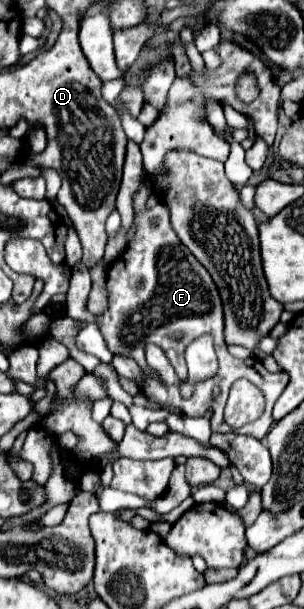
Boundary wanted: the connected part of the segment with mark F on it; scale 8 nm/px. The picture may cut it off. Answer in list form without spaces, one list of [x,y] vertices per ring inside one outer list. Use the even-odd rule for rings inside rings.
[[[144,184],[134,194],[138,232],[130,242],[130,246],[126,248],[126,252],[108,270],[106,288],[108,288],[110,308],[102,318],[98,318],[102,336],[112,354],[124,354],[134,358],[142,370],[146,370],[144,346],[150,342],[158,344],[166,352],[180,382],[184,382],[188,380],[188,370],[184,362],[186,344],[190,344],[192,338],[198,338],[202,334],[212,334],[216,352],[220,352],[220,372],[214,378],[194,384],[194,394],[190,400],[180,398],[180,384],[172,384],[168,388],[158,386],[158,382],[154,382],[150,376],[144,376],[144,396],[160,408],[162,406],[180,408],[186,416],[200,416],[204,414],[204,410],[212,410],[214,414],[212,432],[232,432],[232,428],[224,420],[224,404],[230,386],[240,378],[258,382],[258,388],[262,388],[262,392],[270,392],[270,396],[266,398],[264,414],[256,422],[250,422],[250,436],[262,440],[272,426],[272,406],[278,398],[278,392],[286,388],[288,376],[282,378],[282,374],[270,374],[262,364],[244,364],[232,358],[232,354],[228,352],[228,344],[224,342],[224,308],[216,284],[208,274],[208,270],[176,238],[168,222],[168,208],[160,204],[160,214],[154,214],[154,210],[144,208],[144,202],[150,194],[152,194],[152,184]],[[158,216],[160,216],[160,226],[152,222]],[[176,332],[182,332],[180,340],[174,340]],[[216,384],[220,384],[222,392],[218,396],[212,396],[212,386]]]

